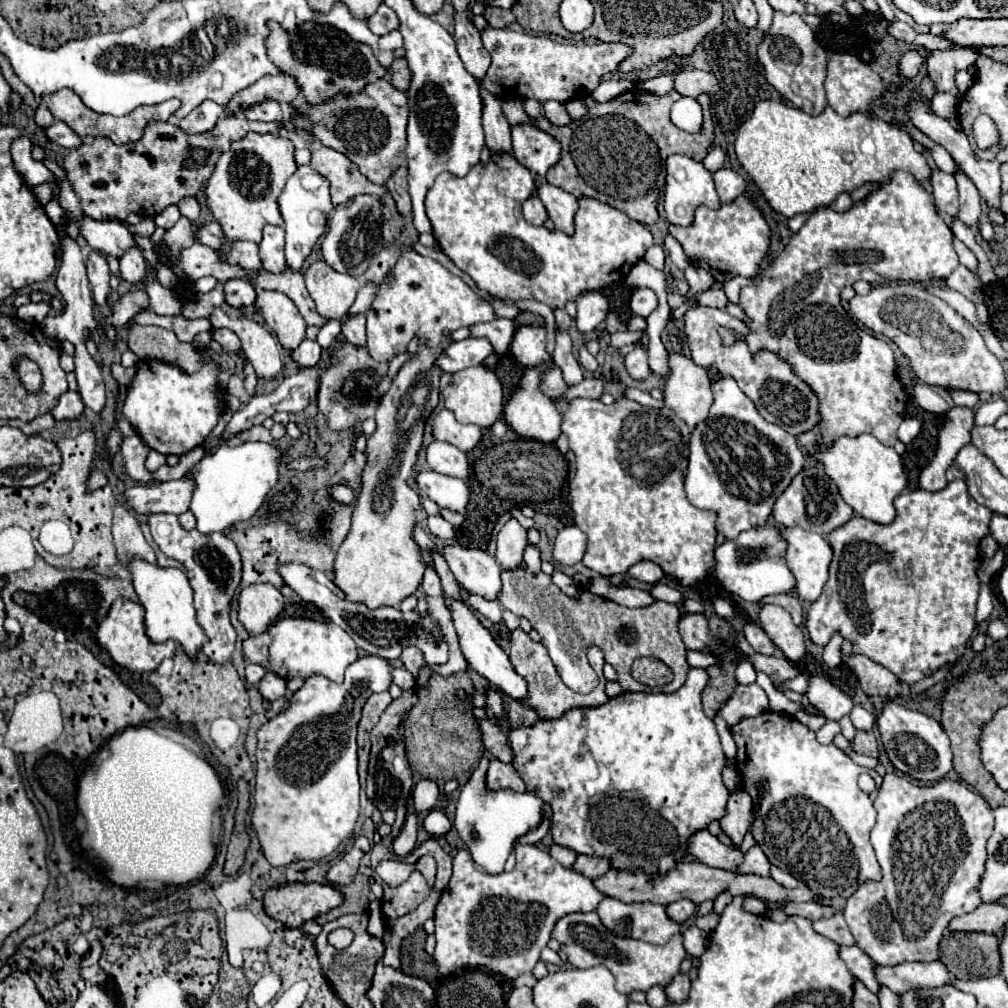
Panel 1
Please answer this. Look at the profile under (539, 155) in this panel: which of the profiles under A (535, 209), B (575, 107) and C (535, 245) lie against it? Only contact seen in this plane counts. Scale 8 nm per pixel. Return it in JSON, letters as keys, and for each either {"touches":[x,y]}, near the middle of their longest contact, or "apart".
{"A":"apart","B":"apart","C":{"touches":[523,165]}}

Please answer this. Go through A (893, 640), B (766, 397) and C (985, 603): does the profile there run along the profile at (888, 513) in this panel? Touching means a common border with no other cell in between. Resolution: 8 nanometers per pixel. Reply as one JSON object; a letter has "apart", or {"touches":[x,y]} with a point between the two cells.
{"A":{"touches":[895,510]},"B":{"touches":[806,431]},"C":"apart"}

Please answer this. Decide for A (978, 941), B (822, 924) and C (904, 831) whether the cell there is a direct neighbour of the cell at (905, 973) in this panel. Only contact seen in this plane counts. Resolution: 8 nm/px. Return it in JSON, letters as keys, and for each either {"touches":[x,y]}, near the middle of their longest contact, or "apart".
{"A":{"touches":[948,968]},"B":"apart","C":{"touches":[906,962]}}

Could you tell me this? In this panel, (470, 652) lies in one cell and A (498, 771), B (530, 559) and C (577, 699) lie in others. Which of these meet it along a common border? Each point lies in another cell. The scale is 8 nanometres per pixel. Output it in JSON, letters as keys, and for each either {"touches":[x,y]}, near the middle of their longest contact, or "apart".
{"A":"apart","B":"apart","C":{"touches":[520,675]}}

